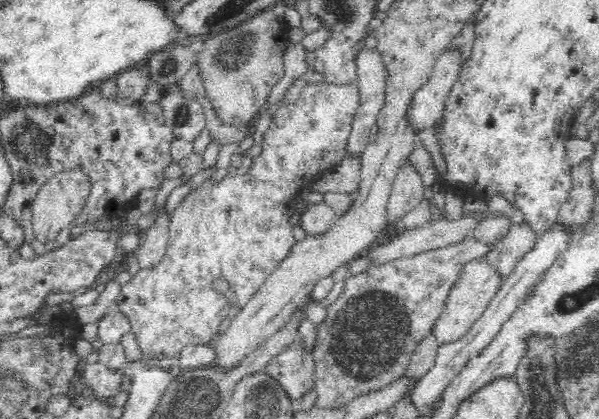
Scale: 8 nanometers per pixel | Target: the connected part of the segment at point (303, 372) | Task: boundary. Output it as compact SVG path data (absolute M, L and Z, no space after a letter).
M298 341L290 343L286 346L281 353L273 356L269 363L262 370L263 374L268 375L270 379L278 383L278 387L288 395L288 398L302 397L313 384L312 374L312 354L303 352L302 347Z

